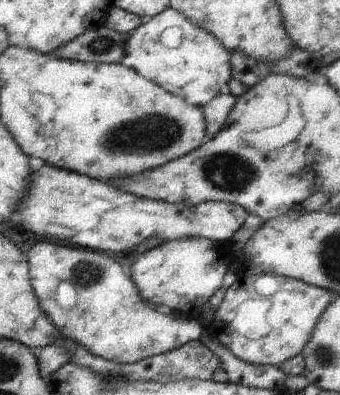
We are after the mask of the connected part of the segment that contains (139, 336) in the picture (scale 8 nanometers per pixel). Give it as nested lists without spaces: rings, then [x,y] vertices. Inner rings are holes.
[[[50,242],[34,244],[25,256],[29,265],[32,289],[47,318],[65,338],[68,337],[86,350],[91,350],[93,354],[110,364],[136,363],[175,350],[188,342],[199,341],[204,332],[204,327],[197,317],[181,316],[176,312],[170,315],[161,314],[153,305],[144,302],[139,296],[134,282],[130,276],[125,274],[122,263],[118,259],[113,260],[113,258],[108,258],[91,249],[50,244]],[[62,282],[66,282],[70,286],[68,288],[70,298],[72,298],[72,292],[76,294],[73,308],[61,308],[57,304],[55,296]]]

